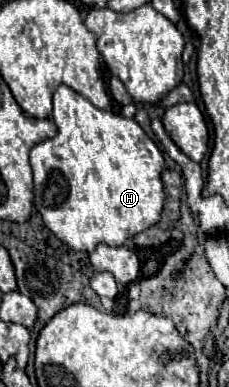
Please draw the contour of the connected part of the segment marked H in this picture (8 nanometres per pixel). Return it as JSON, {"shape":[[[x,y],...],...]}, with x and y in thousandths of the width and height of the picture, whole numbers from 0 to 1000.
{"shape":[[[258,222],[231,243],[231,315],[258,341],[240,357],[144,377],[135,429],[153,465],[153,537],[188,558],[197,584],[249,605],[266,625],[336,651],[406,651],[441,625],[537,636],[563,610],[616,605],[694,574],[721,517],[703,475],[712,393],[581,305],[415,279],[301,222]]]}

